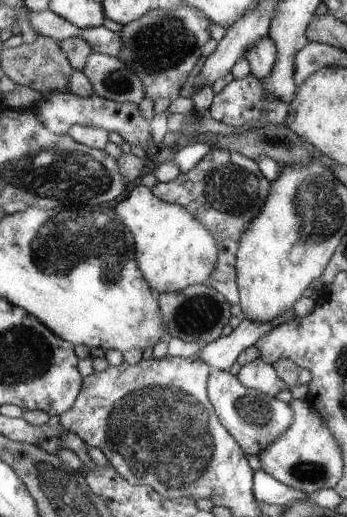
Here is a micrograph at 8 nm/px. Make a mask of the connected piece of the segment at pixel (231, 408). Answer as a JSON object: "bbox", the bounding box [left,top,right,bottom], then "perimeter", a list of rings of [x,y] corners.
{"bbox":[208,371,296,457],"perimeter":[[[211,371],[208,389],[209,398],[217,410],[218,417],[248,457],[259,457],[294,423],[296,414],[294,405],[289,405],[276,396],[271,397],[259,390],[244,386],[239,378],[229,371]]]}

